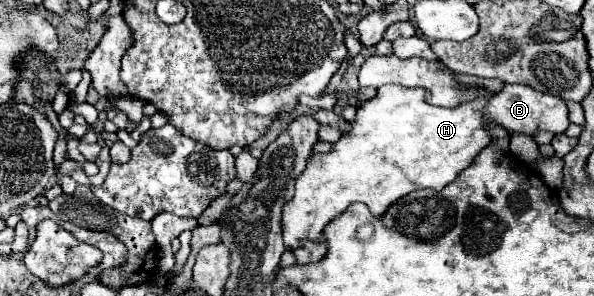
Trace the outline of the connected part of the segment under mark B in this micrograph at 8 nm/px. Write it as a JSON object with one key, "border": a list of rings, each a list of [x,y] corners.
{"border":[[[506,84],[502,92],[494,94],[486,106],[486,116],[504,126],[508,132],[534,134],[536,130],[550,130],[554,134],[562,134],[568,128],[568,106],[564,98],[538,92],[524,84]]]}

